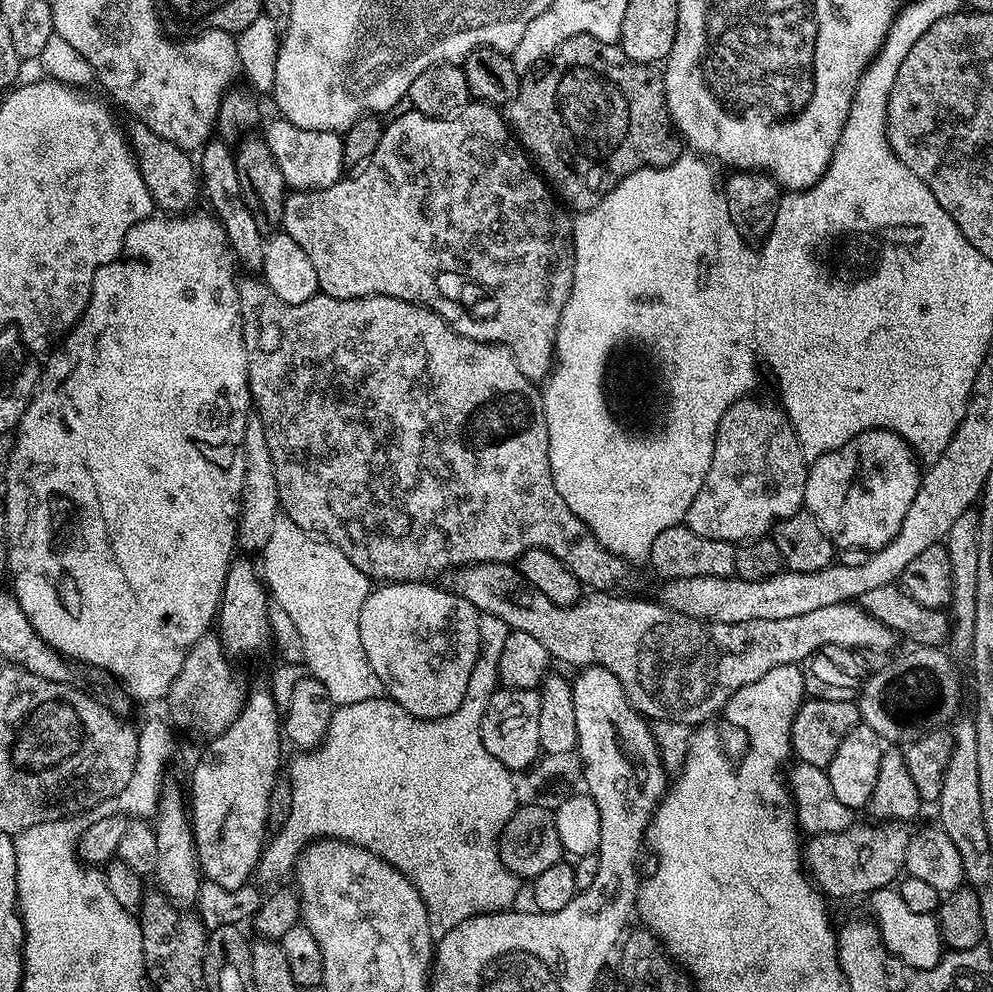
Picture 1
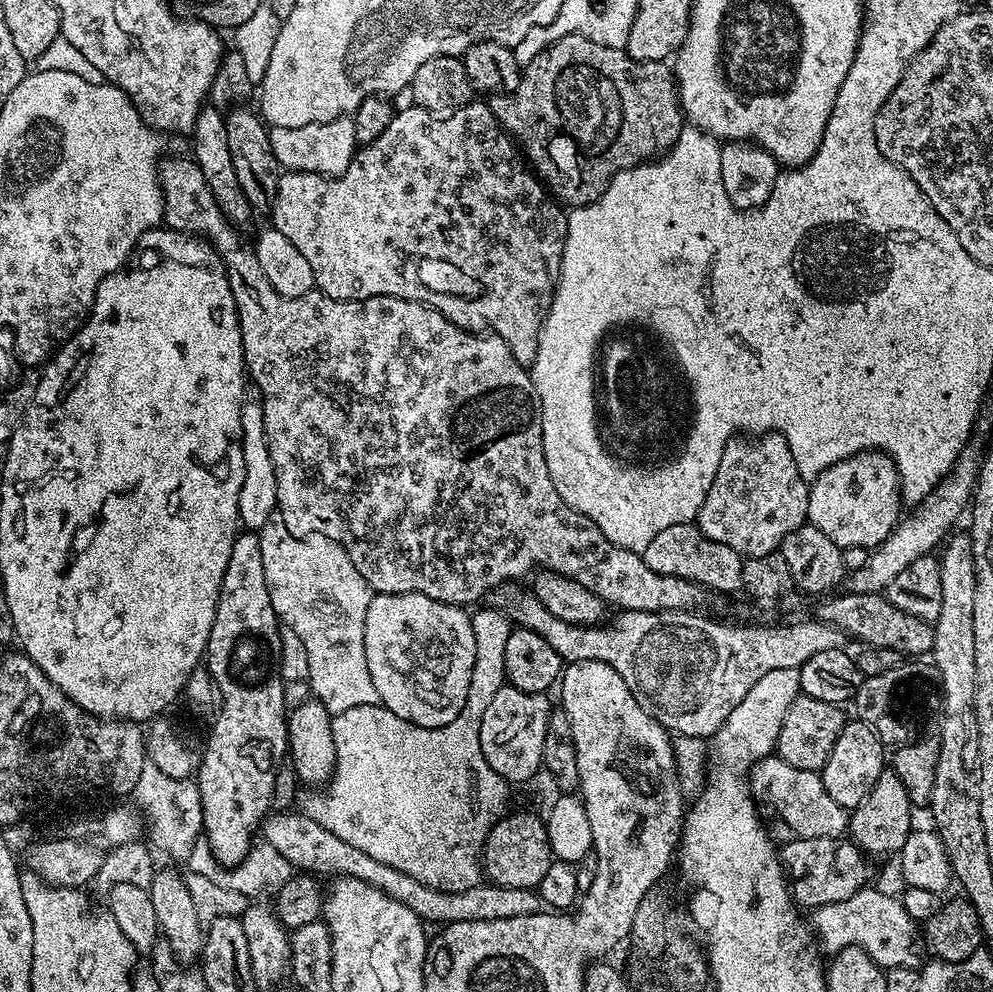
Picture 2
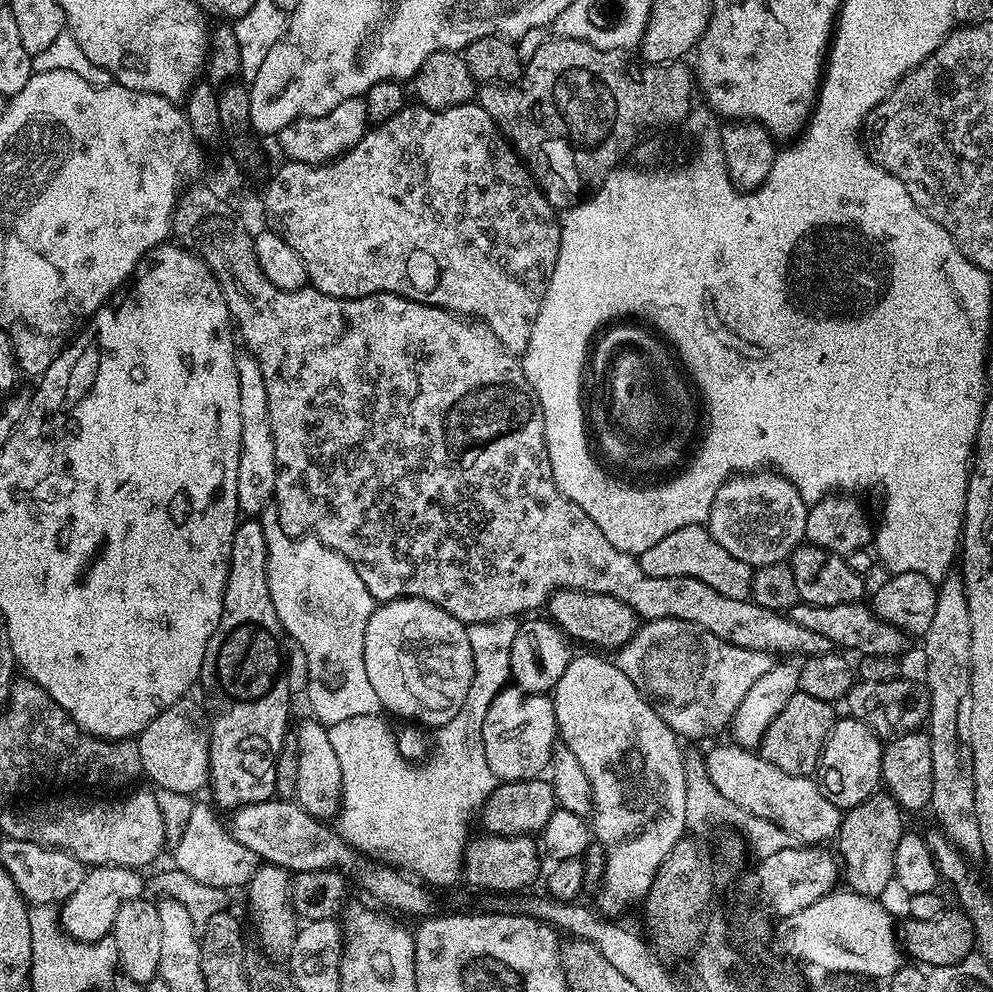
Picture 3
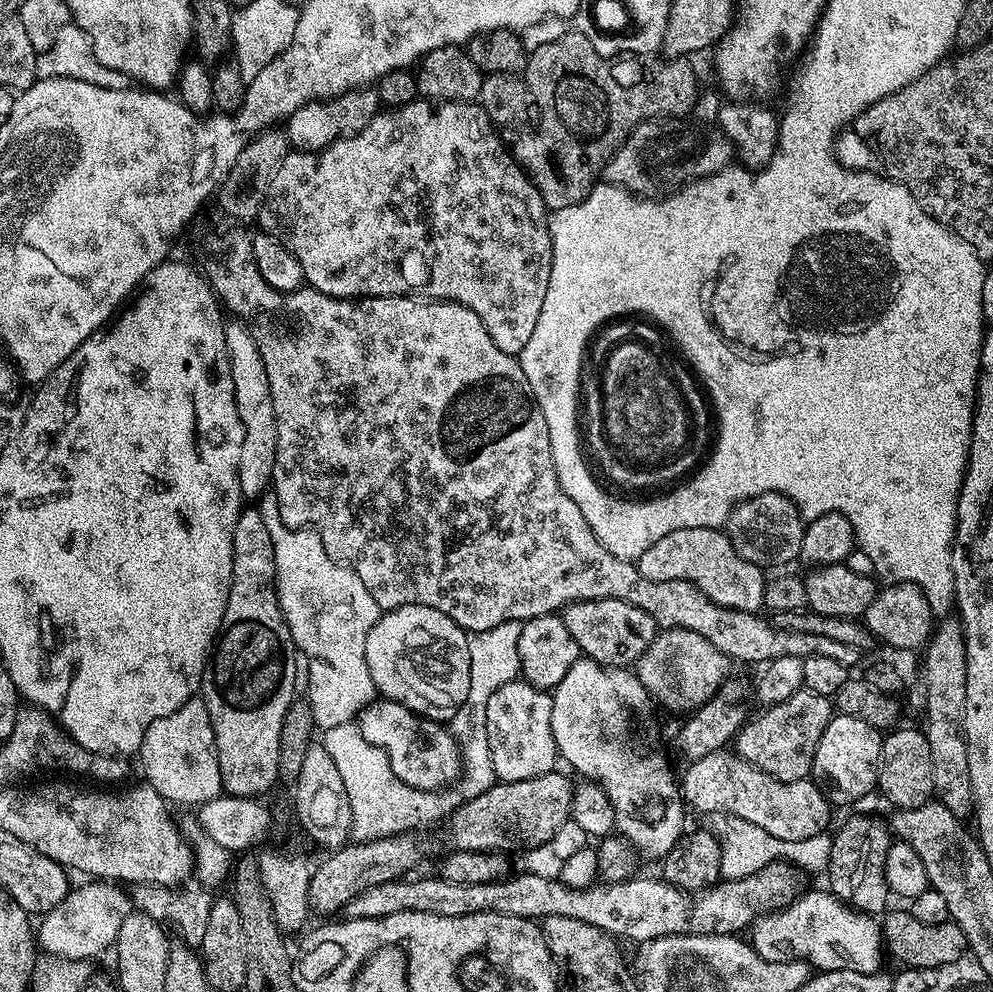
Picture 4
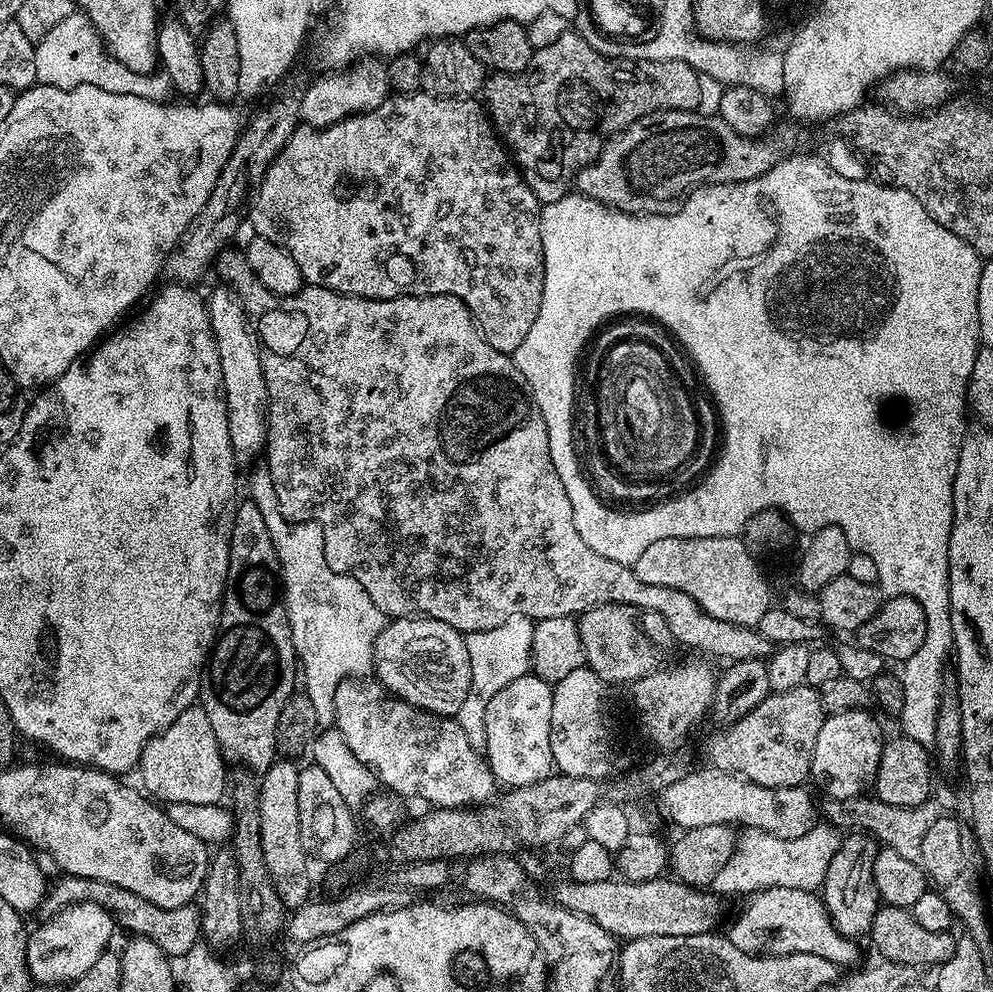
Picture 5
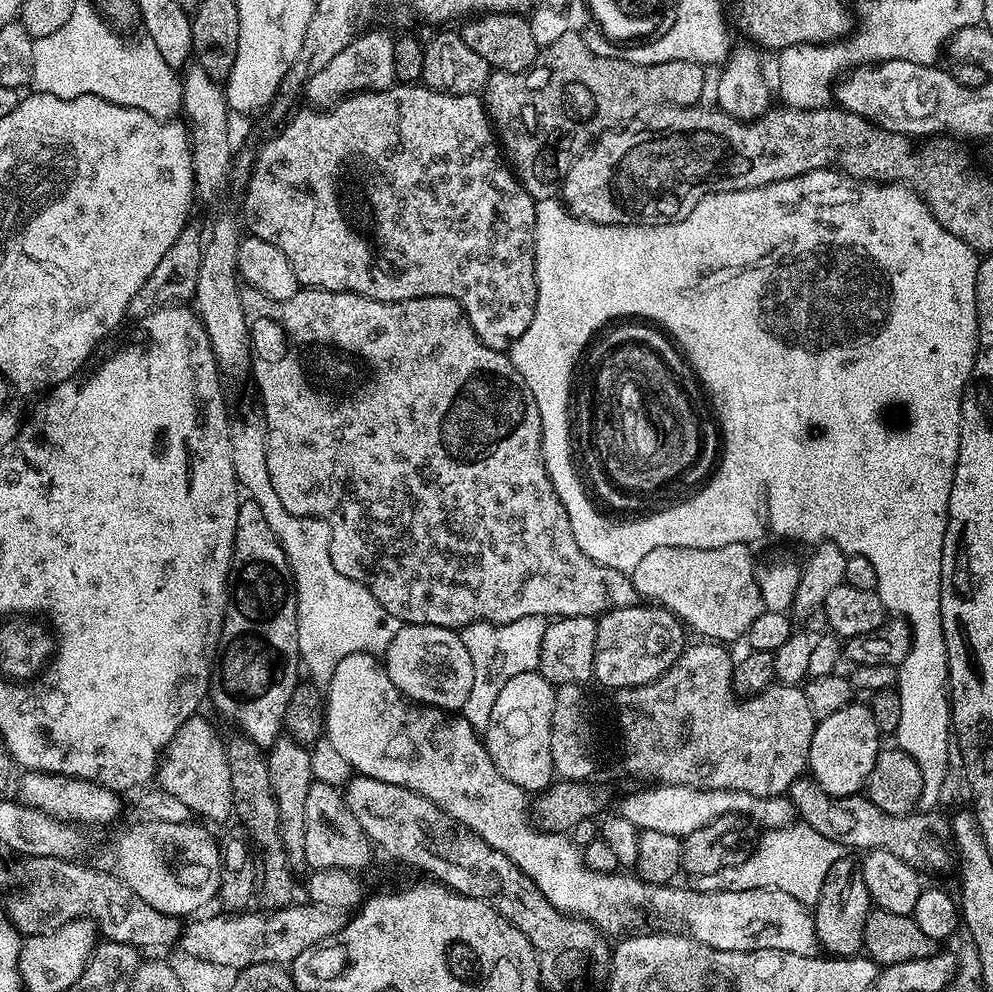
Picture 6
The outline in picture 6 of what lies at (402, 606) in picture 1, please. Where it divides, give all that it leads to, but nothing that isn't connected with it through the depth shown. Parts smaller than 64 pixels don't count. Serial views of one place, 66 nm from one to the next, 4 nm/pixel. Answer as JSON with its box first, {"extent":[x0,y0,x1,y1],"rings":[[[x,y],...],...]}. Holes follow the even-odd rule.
{"extent":[382,624,474,710],"rings":[[[404,624],[394,634],[388,651],[383,653],[382,663],[390,682],[409,701],[430,708],[445,710],[463,709],[470,698],[470,686],[474,686],[474,666],[466,646],[451,628],[429,624]]]}

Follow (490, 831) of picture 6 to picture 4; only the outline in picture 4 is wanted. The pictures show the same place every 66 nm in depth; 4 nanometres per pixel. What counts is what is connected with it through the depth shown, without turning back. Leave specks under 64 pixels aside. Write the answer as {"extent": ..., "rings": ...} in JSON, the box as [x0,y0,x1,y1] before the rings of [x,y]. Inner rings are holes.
{"extent":[358,698,881,974],"rings":[[[377,698],[360,713],[358,727],[366,742],[386,753],[392,773],[406,786],[434,792],[449,787],[460,775],[460,747],[441,721],[427,720],[398,702]],[[805,891],[786,907],[755,921],[750,929],[750,943],[754,951],[770,962],[804,960],[813,969],[822,972],[847,968],[858,974],[881,971],[881,925],[877,921],[875,924],[871,915],[848,907],[831,891],[823,891]]]}

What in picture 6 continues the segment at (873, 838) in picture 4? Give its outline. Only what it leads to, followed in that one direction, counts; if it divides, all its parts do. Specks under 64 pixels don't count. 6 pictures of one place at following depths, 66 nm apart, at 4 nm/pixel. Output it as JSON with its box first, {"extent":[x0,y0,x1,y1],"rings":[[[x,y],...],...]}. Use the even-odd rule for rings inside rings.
{"extent":[814,858,874,957],"rings":[[[843,858],[830,867],[822,883],[821,894],[814,905],[816,939],[829,957],[855,956],[864,947],[864,927],[874,905],[858,871],[857,861]]]}

